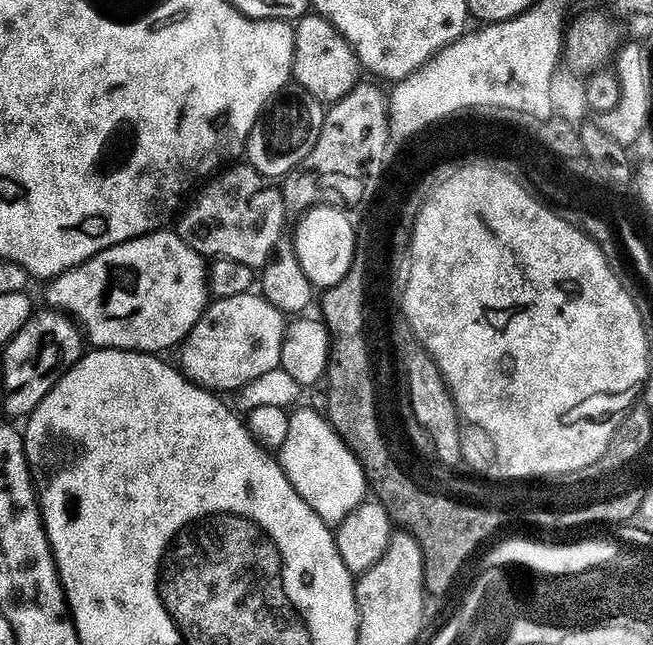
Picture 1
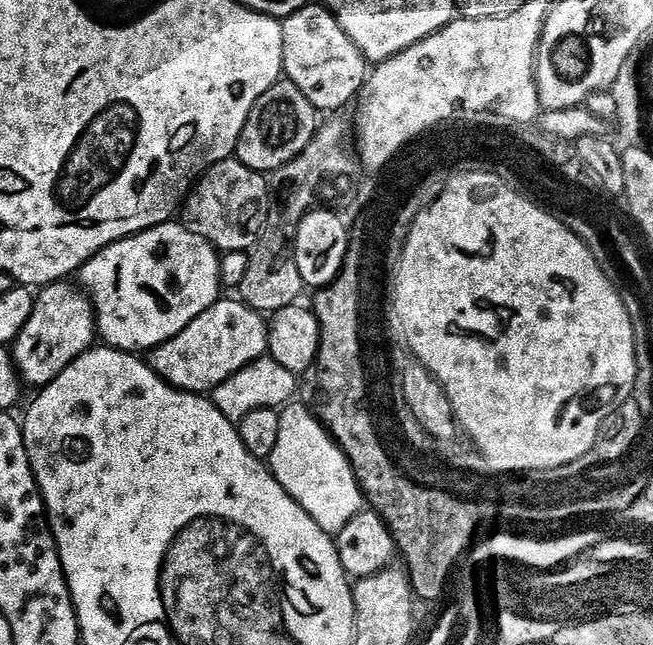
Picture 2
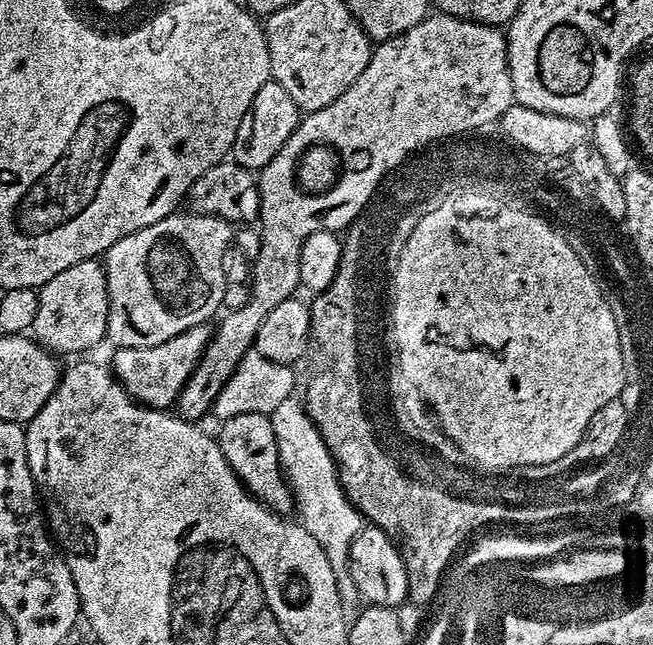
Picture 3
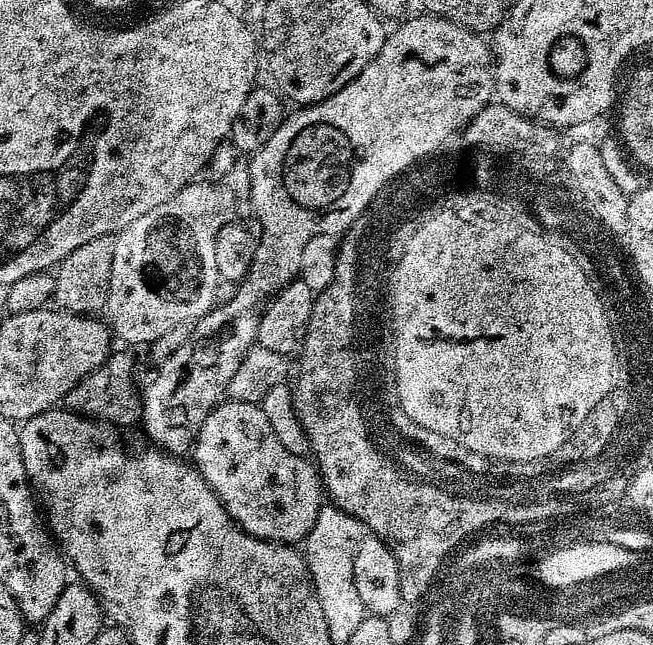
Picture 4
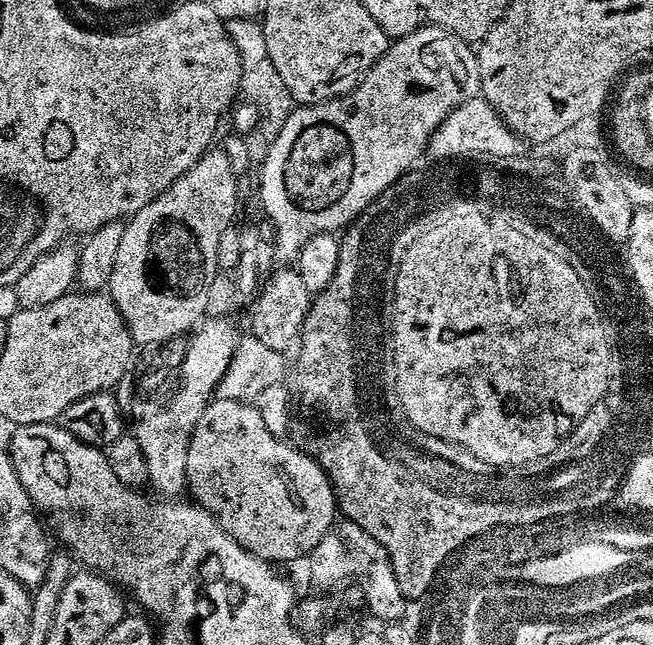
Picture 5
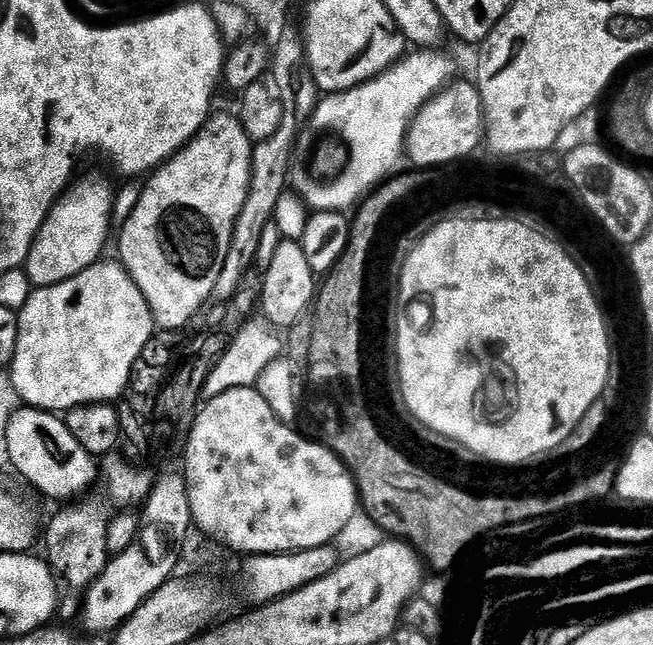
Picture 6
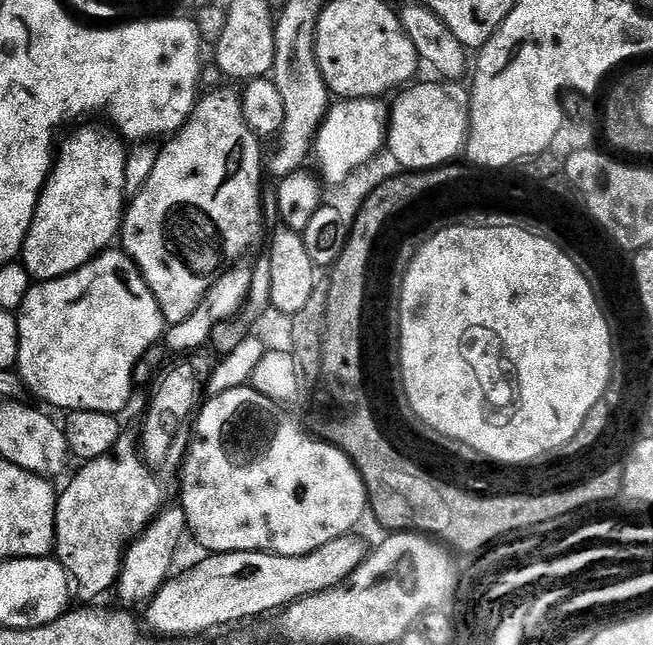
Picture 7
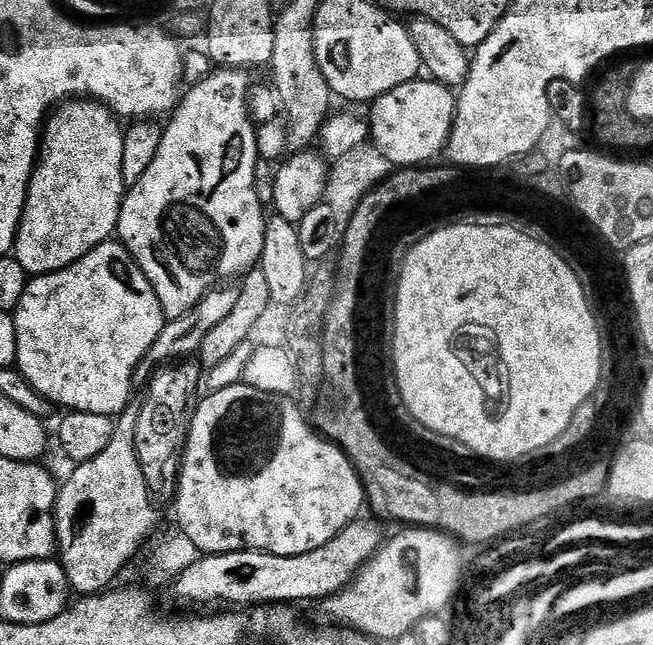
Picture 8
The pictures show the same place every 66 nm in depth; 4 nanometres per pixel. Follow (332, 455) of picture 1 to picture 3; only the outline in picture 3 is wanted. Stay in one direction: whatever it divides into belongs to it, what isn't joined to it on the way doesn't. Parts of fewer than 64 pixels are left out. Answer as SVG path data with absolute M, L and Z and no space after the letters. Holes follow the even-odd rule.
M291 398L283 402L282 406L279 406L278 410L274 410L270 416L276 441L280 447L280 467L283 468L289 485L294 489L298 512L300 508L301 517L299 516L299 519L308 529L309 534L316 539L318 546L322 546L322 550L326 550L326 558L330 558L330 566L334 570L336 581L340 587L340 597L344 600L345 605L359 605L361 603L360 591L358 586L354 586L352 577L352 547L354 538L358 538L358 534L362 534L362 530L366 527L366 521L364 515L348 500L347 494L344 493L344 487L340 485L340 471L336 468L336 460L330 454L322 434L316 428L316 423L308 417L307 407L301 401L299 404L297 400Z

